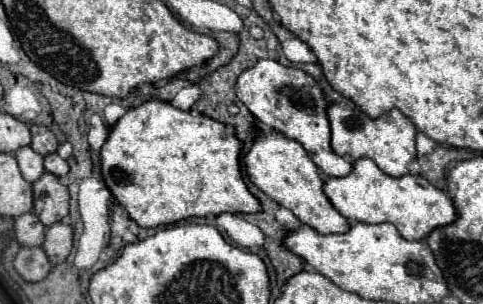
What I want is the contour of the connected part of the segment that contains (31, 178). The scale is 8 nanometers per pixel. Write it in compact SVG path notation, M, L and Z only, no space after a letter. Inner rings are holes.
M22 147L22 149L18 149L18 157L16 157L16 161L18 161L18 165L20 165L22 177L24 177L28 183L34 183L36 179L42 177L42 173L44 173L42 155L38 155L36 151L32 151L30 147Z

